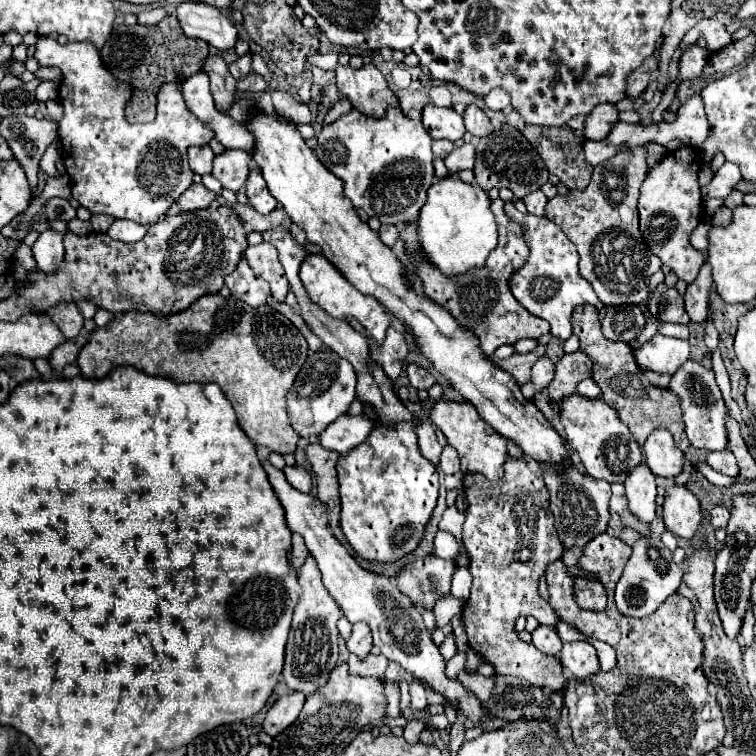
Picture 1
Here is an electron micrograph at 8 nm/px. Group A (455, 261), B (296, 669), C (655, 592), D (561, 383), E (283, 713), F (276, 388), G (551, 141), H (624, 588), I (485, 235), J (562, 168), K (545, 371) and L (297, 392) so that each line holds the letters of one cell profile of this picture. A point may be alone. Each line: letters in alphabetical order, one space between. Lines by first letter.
A I
B
C H
D
E
F
G J
K
L

